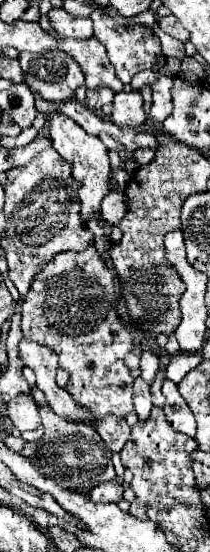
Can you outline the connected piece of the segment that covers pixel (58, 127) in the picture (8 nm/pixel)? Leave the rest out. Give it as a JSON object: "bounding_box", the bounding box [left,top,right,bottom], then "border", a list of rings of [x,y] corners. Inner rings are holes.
{"bounding_box":[49,114,111,254],"border":[[[53,114],[49,116],[49,134],[53,140],[53,148],[59,152],[61,158],[65,158],[69,164],[73,164],[73,180],[77,180],[79,186],[79,200],[81,200],[81,216],[89,218],[87,220],[87,230],[95,234],[93,246],[97,248],[99,254],[105,254],[105,250],[111,246],[109,236],[107,236],[107,224],[99,218],[99,204],[103,196],[107,196],[107,182],[111,178],[111,168],[109,168],[109,156],[105,144],[97,138],[87,134],[75,120],[71,120],[65,114]]]}

